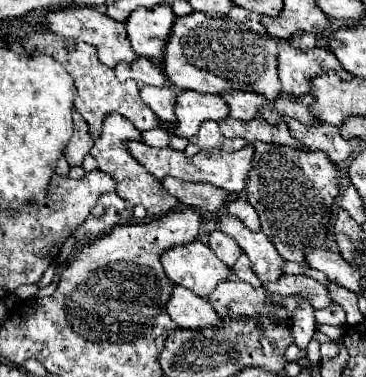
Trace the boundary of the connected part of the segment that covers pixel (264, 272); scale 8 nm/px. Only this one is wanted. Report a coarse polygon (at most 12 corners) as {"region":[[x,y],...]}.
{"region":[[223,215],[217,227],[229,233],[251,259],[263,281],[283,275],[285,259],[277,255],[263,231],[253,233]]}

